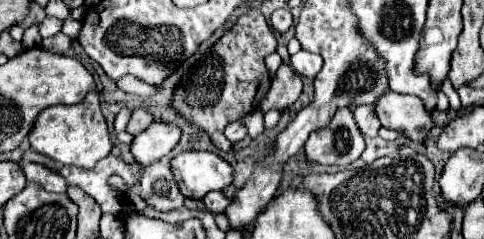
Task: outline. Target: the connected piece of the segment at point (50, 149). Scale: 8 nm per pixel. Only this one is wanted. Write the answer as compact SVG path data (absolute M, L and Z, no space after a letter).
M90 93L82 103L74 107L48 107L44 109L32 127L30 133L32 149L54 159L60 165L76 165L84 169L92 169L100 159L110 155L112 139L106 127L106 119L100 111L100 101L96 93Z

